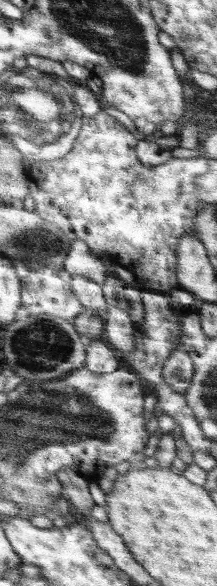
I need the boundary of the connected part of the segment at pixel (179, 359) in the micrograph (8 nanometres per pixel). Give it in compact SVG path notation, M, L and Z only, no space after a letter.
M182 348L174 350L163 366L163 379L176 392L185 394L193 375L193 362Z

